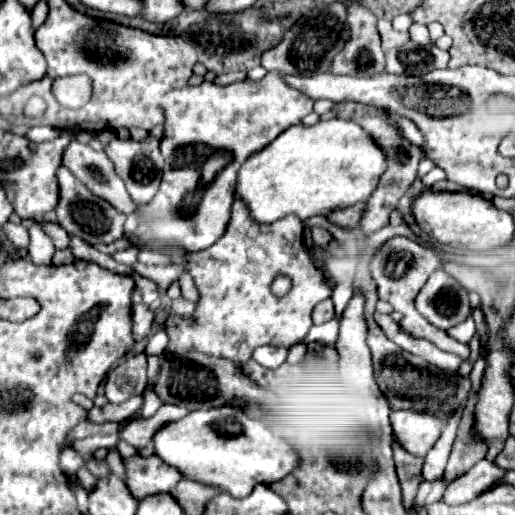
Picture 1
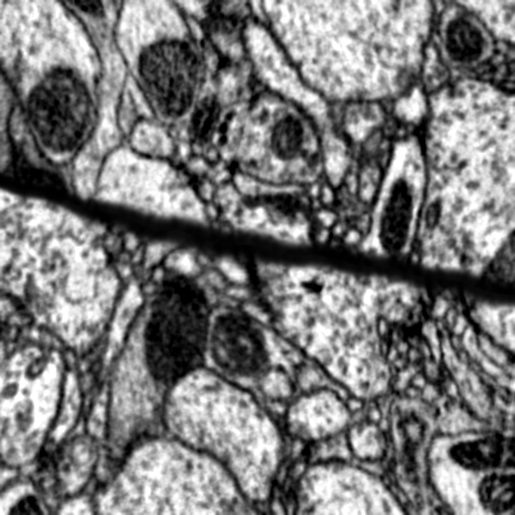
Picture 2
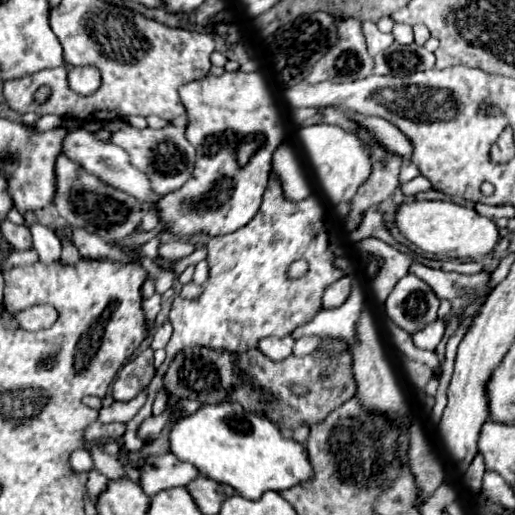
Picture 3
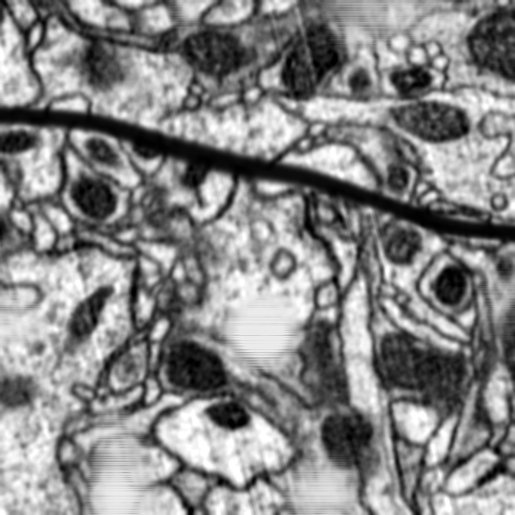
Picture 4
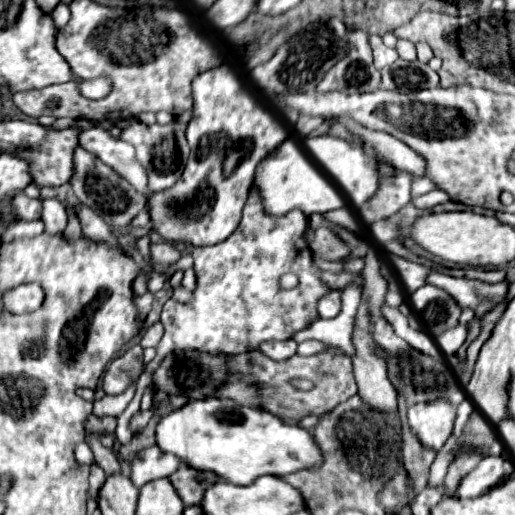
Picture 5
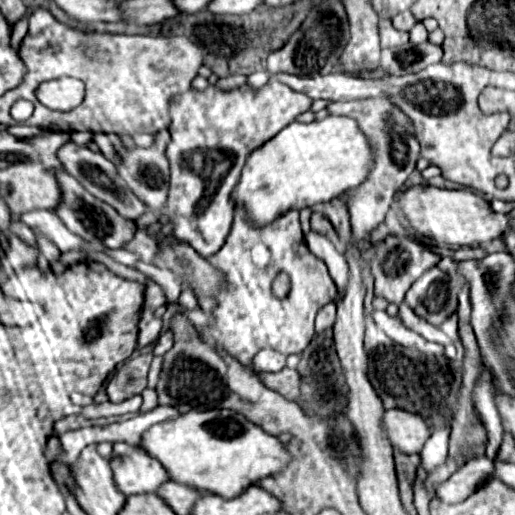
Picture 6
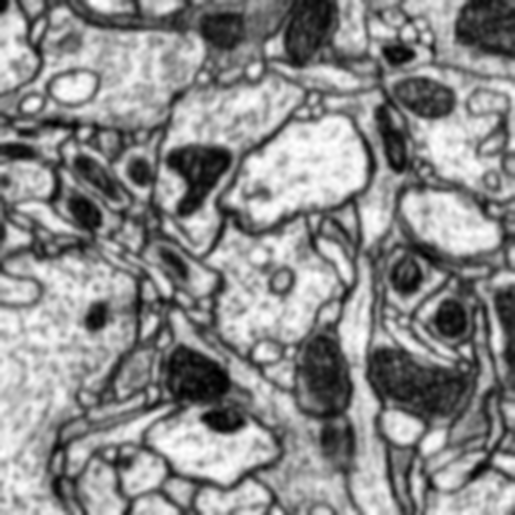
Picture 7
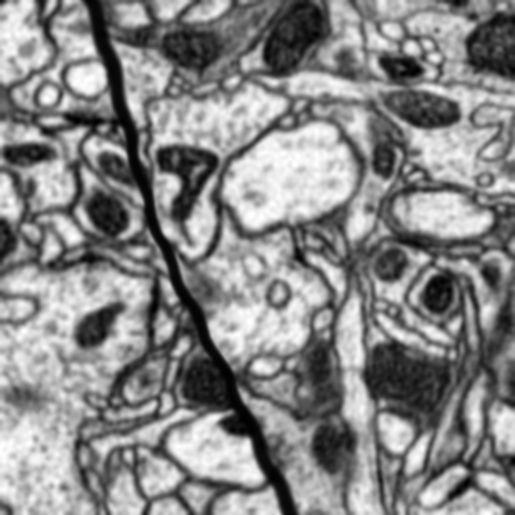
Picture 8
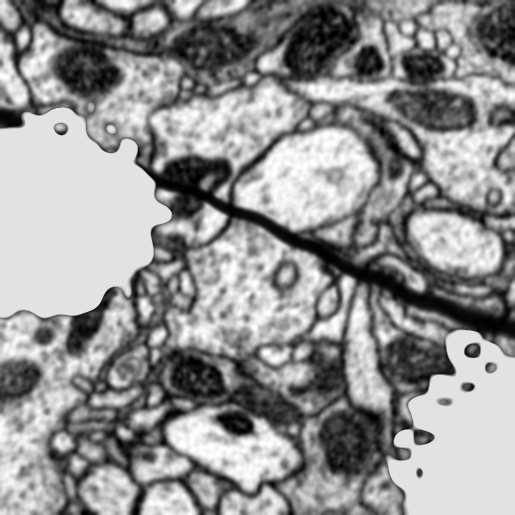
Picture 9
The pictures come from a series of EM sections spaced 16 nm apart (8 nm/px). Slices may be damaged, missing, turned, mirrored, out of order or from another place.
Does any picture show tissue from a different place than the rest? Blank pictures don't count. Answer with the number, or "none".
2

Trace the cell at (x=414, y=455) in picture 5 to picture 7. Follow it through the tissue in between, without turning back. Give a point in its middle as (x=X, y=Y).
(x=400, y=459)

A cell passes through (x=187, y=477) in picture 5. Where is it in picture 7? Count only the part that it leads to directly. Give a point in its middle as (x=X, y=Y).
(x=182, y=491)

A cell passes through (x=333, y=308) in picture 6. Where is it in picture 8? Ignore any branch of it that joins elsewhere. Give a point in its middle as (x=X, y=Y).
(x=324, y=320)

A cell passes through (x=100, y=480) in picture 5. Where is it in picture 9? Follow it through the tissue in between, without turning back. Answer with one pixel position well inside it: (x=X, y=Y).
(x=78, y=466)

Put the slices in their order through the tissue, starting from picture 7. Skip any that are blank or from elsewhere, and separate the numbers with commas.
7, 6, 8, 4, 1, 9, 3, 5

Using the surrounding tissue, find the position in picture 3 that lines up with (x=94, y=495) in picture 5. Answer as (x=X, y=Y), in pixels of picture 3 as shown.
(x=93, y=502)

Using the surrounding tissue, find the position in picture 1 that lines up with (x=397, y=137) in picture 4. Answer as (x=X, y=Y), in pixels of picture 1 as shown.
(x=401, y=115)

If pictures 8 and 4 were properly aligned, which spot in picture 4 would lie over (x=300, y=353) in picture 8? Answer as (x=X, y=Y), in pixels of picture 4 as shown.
(x=302, y=332)

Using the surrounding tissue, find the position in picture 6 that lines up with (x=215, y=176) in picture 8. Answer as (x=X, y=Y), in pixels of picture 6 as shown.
(x=235, y=173)

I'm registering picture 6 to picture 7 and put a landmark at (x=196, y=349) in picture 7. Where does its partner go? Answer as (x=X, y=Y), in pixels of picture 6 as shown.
(x=197, y=353)

